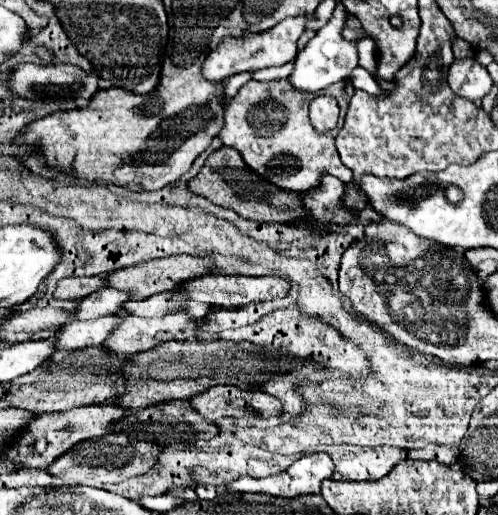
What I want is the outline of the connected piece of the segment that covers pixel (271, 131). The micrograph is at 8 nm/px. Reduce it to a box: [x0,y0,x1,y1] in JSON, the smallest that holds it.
[220,80,354,190]

